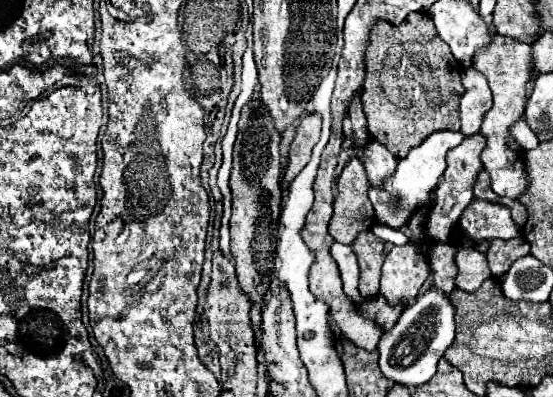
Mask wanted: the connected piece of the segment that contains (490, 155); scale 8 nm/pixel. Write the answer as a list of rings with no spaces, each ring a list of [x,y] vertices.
[[[498,34],[492,46],[488,46],[488,50],[482,50],[480,54],[476,54],[474,68],[486,76],[490,90],[494,94],[494,106],[484,116],[480,132],[486,138],[486,146],[482,150],[482,164],[484,164],[484,170],[490,174],[492,190],[498,196],[518,198],[528,190],[528,184],[530,184],[526,176],[524,150],[514,140],[510,128],[524,116],[524,106],[532,84],[532,64],[534,60],[532,60],[530,44],[524,44],[506,36],[498,36]]]

